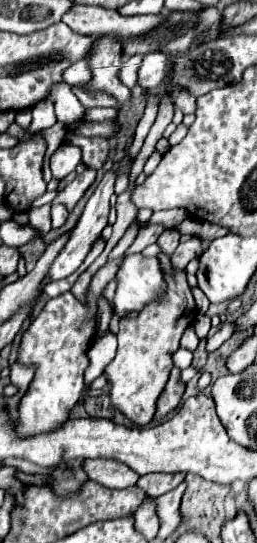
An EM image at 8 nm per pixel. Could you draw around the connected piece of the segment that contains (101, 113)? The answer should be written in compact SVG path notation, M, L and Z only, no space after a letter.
M97 107L97 109L89 109L85 119L87 121L105 121L105 119L113 119L113 117L117 117L117 111L105 111L105 109Z

